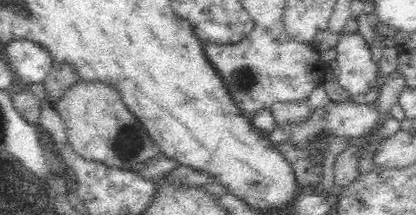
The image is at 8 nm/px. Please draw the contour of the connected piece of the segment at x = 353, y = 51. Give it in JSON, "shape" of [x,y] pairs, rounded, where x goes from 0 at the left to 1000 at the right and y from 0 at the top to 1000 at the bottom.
{"shape":[[[820,158],[810,233],[805,344],[825,419],[839,437],[882,437],[906,400],[906,307],[897,288],[892,223],[868,158]]]}

